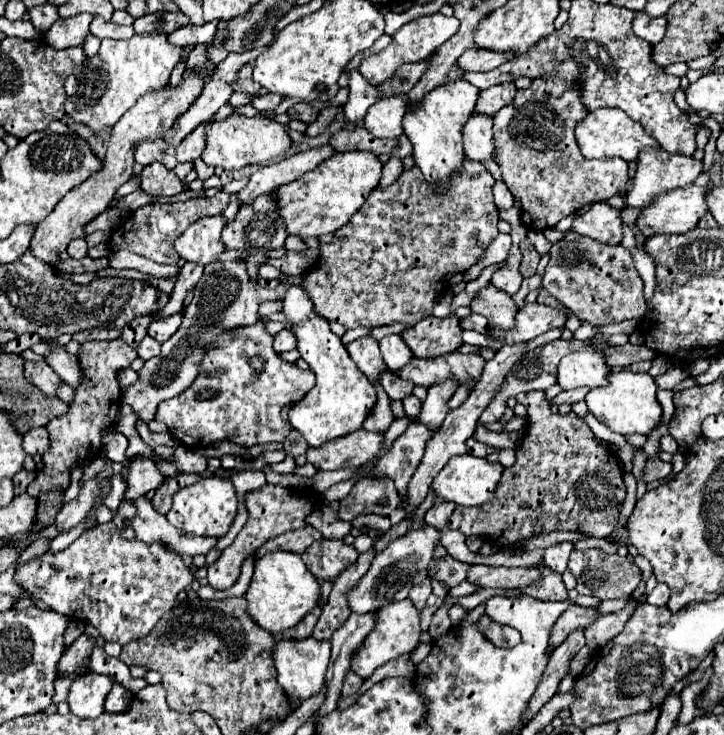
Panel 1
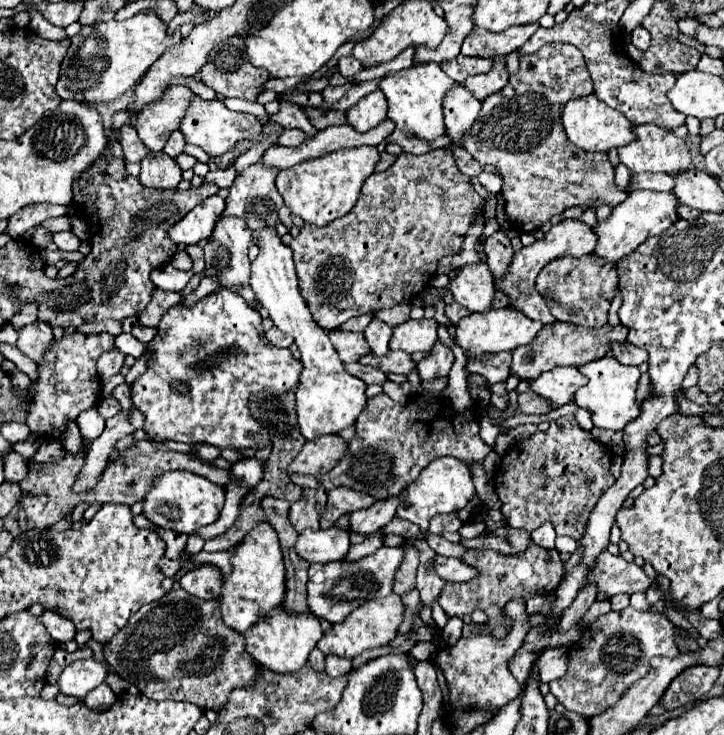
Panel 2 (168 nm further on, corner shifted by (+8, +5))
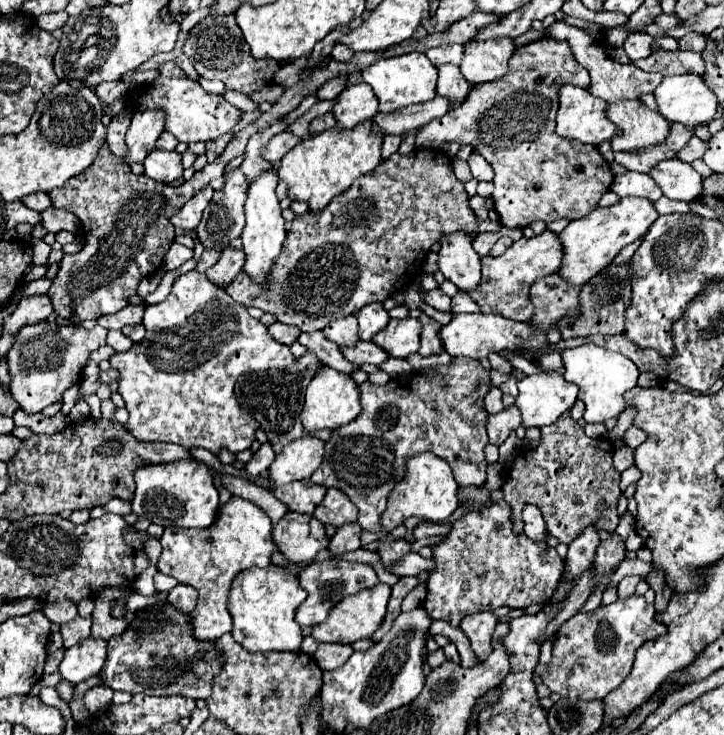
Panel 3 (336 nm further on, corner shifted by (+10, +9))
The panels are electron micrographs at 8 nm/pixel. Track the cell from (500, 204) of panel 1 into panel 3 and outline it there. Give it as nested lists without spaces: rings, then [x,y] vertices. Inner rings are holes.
[[[472,153],[472,157],[468,159],[468,165],[470,165],[474,179],[478,179],[478,181],[492,181],[494,179],[492,167],[482,157],[478,157],[476,153]]]

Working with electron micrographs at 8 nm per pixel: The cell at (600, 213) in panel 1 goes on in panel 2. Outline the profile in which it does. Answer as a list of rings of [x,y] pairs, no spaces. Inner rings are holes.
[[[564,219],[558,225],[552,225],[550,231],[546,231],[544,239],[534,241],[528,247],[522,247],[520,251],[514,253],[512,261],[508,263],[508,273],[504,273],[504,277],[494,277],[494,285],[496,291],[502,291],[504,295],[508,295],[508,307],[512,309],[520,309],[528,319],[532,321],[540,321],[540,323],[552,323],[554,317],[550,315],[550,309],[544,301],[544,297],[540,297],[540,293],[536,291],[536,277],[542,271],[544,265],[548,265],[550,261],[570,255],[570,257],[582,257],[588,255],[596,245],[596,235],[592,231],[592,227],[584,225],[580,219]]]

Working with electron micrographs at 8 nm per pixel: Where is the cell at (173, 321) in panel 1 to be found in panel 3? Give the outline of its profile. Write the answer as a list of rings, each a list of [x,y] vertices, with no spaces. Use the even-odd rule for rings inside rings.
[[[140,323],[140,325],[126,325],[126,327],[122,329],[122,333],[126,333],[126,337],[130,337],[134,343],[138,343],[138,341],[144,339],[146,329],[144,329],[142,323]]]

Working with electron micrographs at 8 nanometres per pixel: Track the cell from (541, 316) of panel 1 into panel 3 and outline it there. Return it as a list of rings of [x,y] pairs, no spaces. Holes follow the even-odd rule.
[[[458,313],[452,317],[452,321],[442,327],[442,341],[446,353],[454,357],[472,357],[472,359],[484,359],[490,353],[500,353],[504,349],[516,351],[520,349],[532,335],[534,325],[532,323],[518,323],[510,321],[500,315],[484,315],[484,313]]]

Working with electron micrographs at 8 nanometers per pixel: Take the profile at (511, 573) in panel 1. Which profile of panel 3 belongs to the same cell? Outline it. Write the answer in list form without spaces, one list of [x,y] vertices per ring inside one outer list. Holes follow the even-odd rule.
[[[408,553],[408,557],[402,557],[402,561],[398,561],[398,565],[394,565],[394,569],[390,569],[394,575],[402,577],[402,575],[420,575],[420,573],[432,573],[436,569],[436,561],[434,557],[424,559],[420,553]]]

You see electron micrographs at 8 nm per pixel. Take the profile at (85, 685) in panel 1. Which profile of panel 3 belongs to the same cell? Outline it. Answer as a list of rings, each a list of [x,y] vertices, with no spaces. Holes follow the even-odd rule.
[[[84,639],[82,643],[64,651],[60,663],[60,675],[64,681],[78,685],[92,675],[98,675],[106,661],[106,641],[102,639]]]

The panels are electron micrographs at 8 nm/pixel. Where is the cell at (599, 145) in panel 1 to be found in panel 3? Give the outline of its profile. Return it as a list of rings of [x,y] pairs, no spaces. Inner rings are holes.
[[[564,85],[560,89],[556,133],[580,143],[600,145],[602,141],[612,139],[618,129],[606,115],[606,101],[582,87]]]

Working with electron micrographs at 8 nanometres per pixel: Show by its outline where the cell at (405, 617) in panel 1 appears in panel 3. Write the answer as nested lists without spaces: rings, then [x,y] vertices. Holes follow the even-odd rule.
[[[384,583],[376,585],[374,589],[366,589],[354,597],[346,597],[346,601],[334,605],[328,621],[314,627],[312,637],[318,643],[348,643],[348,645],[358,639],[368,639],[382,625],[388,609],[388,599],[390,599],[390,587]]]

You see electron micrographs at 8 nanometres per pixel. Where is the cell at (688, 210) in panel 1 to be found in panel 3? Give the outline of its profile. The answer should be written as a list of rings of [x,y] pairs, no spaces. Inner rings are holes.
[[[622,197],[616,205],[608,209],[594,209],[586,217],[574,219],[562,233],[560,241],[564,245],[564,259],[560,265],[560,273],[572,285],[584,285],[588,279],[598,275],[604,267],[612,263],[612,259],[620,253],[622,247],[646,235],[650,225],[660,217],[654,203],[646,197]]]

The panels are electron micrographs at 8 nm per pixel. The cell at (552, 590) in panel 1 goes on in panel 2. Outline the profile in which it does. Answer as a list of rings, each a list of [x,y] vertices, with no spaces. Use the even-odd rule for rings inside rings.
[[[530,543],[528,549],[518,555],[502,555],[492,549],[468,549],[462,555],[462,561],[480,569],[480,577],[476,581],[444,585],[438,603],[448,617],[466,617],[480,609],[488,615],[488,619],[494,619],[494,615],[500,615],[500,609],[510,599],[530,599],[538,593],[552,593],[564,575],[564,561],[560,559],[560,553],[556,549],[544,549],[536,543]]]

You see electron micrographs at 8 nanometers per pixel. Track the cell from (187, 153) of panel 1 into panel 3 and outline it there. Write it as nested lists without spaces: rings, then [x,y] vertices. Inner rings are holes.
[[[164,131],[160,135],[160,139],[156,141],[156,149],[164,149],[164,151],[174,151],[176,145],[178,145],[178,139],[172,133],[168,133],[168,131]]]

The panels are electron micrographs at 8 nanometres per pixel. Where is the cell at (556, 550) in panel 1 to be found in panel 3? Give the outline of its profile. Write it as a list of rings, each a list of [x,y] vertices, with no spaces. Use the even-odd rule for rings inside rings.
[[[526,505],[524,513],[522,513],[522,519],[524,519],[524,533],[526,533],[532,541],[546,541],[548,529],[546,529],[546,523],[544,523],[542,513],[540,513],[538,507]]]

